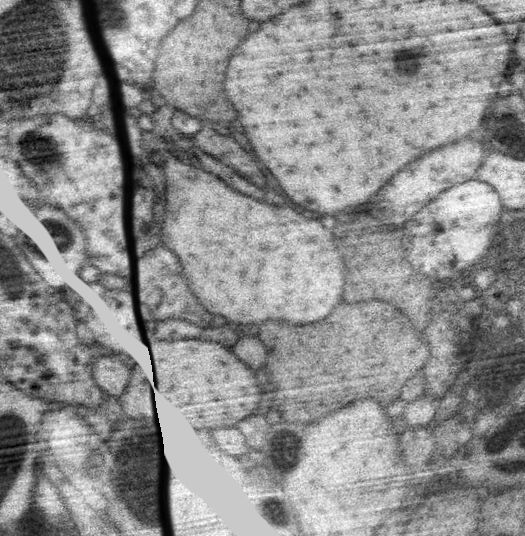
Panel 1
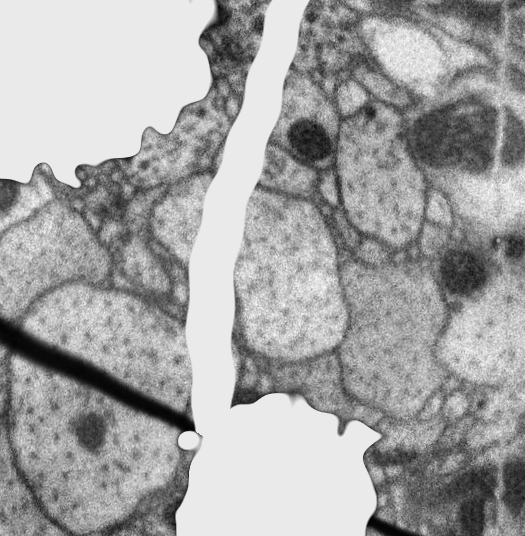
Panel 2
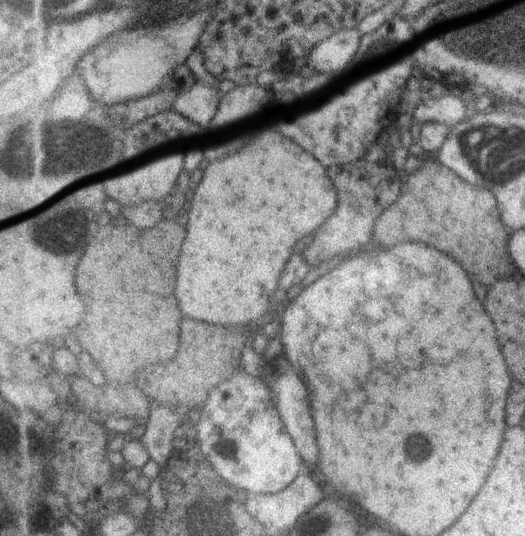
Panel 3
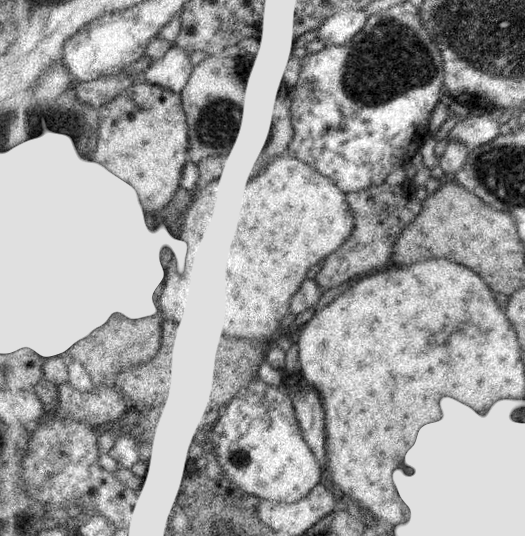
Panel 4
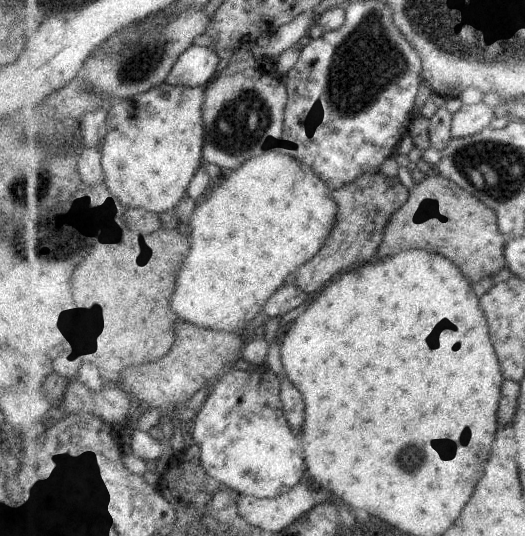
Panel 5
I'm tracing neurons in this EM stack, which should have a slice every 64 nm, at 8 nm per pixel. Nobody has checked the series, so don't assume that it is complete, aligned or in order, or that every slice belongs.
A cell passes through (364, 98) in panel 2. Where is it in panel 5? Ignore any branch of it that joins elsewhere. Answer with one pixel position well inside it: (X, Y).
(199, 66)

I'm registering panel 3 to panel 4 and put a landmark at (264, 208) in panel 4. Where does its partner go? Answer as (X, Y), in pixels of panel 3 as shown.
(243, 182)

